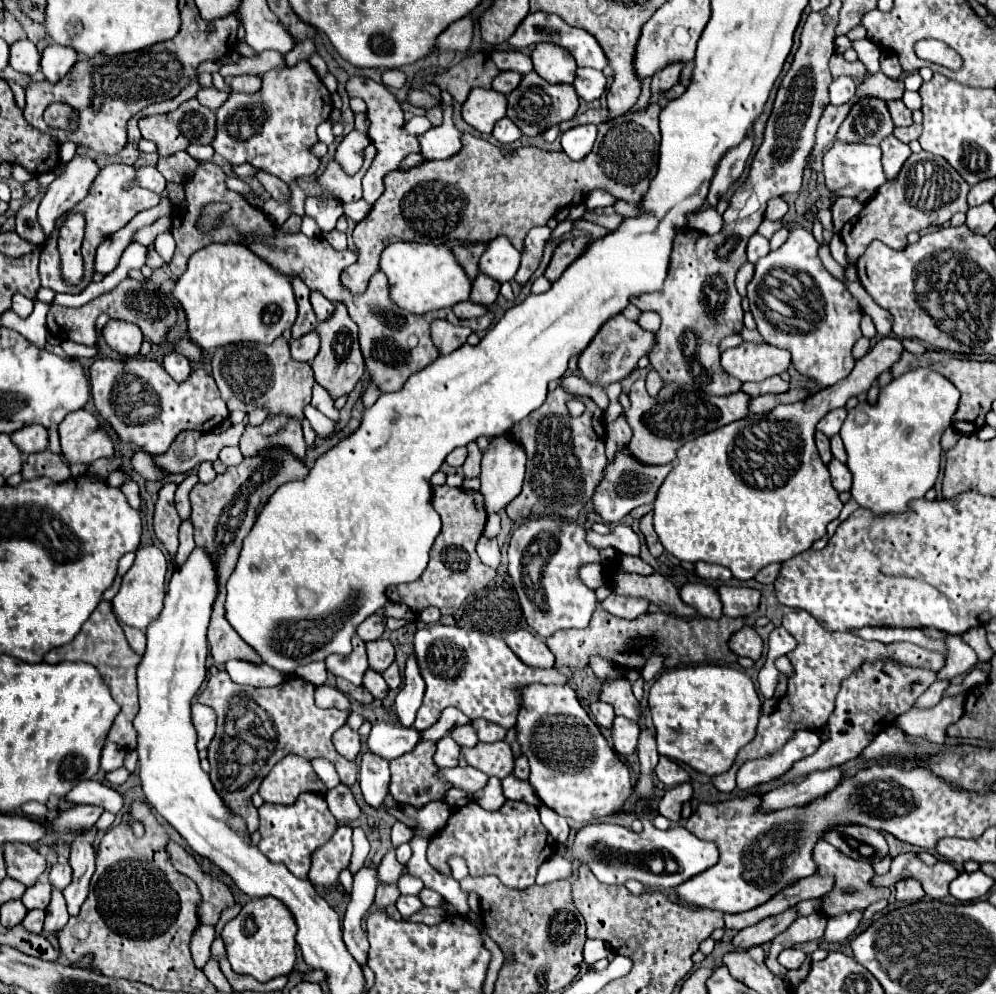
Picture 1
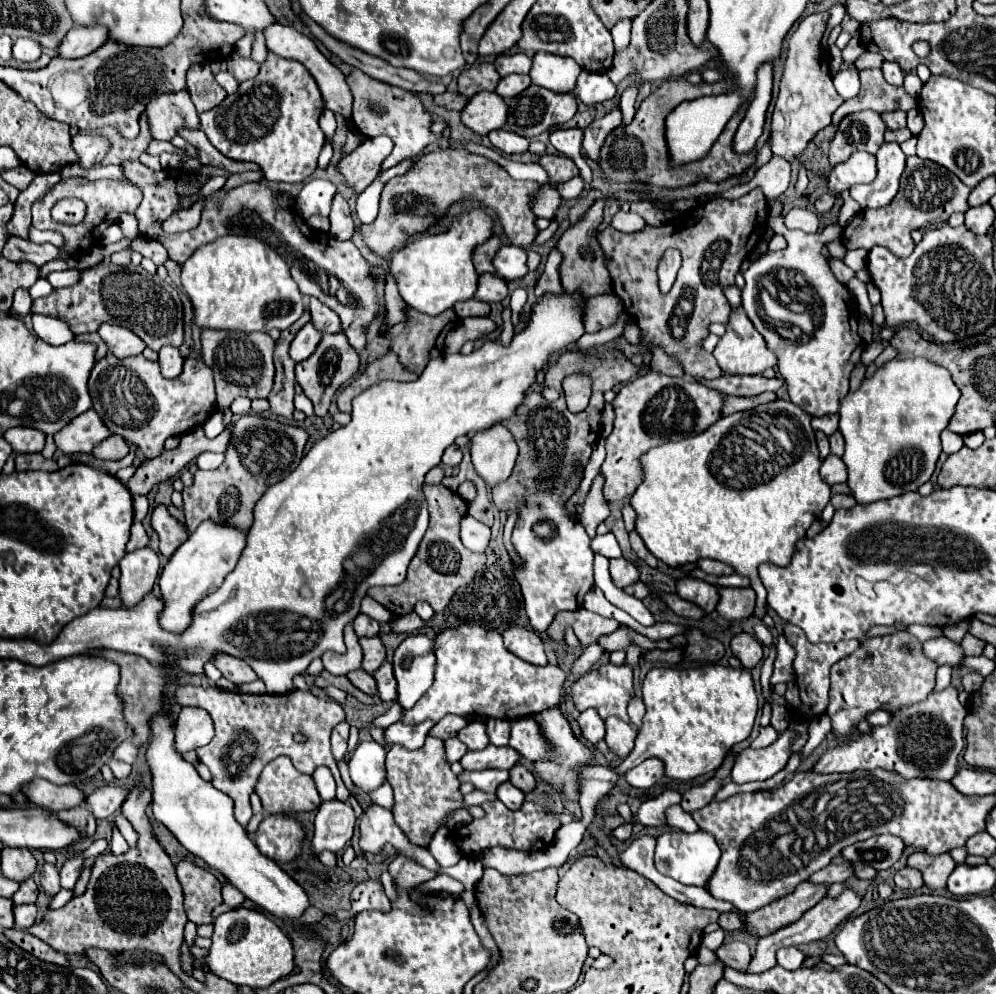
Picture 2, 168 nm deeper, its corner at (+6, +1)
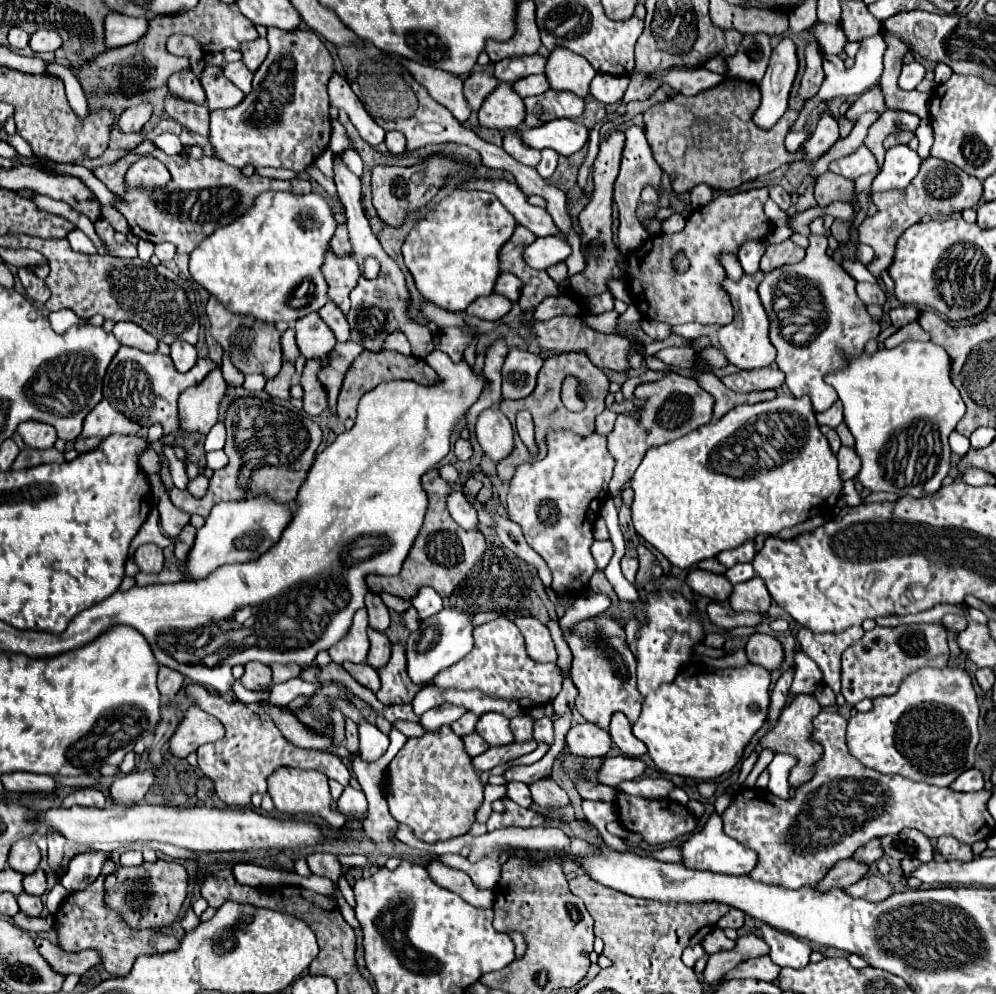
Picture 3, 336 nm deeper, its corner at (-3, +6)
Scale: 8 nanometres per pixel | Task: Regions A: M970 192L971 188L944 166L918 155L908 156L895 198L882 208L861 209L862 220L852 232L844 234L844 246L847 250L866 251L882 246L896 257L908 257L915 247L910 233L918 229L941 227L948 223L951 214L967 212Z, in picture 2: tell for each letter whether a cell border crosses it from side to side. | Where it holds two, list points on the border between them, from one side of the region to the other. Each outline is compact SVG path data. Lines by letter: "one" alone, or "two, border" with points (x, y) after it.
A: one

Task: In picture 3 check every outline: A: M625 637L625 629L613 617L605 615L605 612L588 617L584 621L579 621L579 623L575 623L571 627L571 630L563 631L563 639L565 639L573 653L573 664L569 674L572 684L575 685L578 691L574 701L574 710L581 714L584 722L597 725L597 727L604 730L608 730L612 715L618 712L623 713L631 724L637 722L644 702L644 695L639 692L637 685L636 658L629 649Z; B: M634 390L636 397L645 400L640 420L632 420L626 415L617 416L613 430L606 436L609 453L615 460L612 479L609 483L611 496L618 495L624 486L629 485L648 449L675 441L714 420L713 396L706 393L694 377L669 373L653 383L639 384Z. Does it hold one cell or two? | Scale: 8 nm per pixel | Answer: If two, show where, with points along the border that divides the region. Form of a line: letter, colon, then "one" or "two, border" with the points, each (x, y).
A: one
B: one

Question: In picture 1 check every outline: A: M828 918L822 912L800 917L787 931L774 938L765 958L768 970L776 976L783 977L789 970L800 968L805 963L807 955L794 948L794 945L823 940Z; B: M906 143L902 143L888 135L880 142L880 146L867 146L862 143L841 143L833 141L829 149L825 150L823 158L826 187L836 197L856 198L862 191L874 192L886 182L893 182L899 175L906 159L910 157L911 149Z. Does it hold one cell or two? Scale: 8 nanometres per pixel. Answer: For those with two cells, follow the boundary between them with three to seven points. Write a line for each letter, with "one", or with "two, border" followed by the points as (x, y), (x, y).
A: two, border (793, 948), (786, 948), (777, 958), (788, 970)
B: two, border (880, 146), (880, 161), (887, 181)

